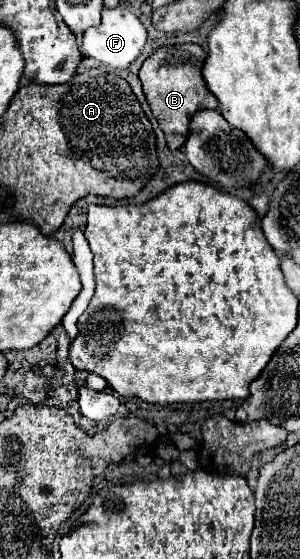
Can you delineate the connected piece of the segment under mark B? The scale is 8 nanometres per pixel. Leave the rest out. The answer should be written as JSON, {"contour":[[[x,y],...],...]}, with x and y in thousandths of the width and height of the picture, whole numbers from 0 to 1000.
{"contour":[[[583,79],[517,89],[470,118],[463,143],[477,150],[477,165],[490,172],[490,182],[530,215],[563,268],[597,268],[623,243],[630,243],[630,218],[650,200],[723,193],[723,175],[697,165],[683,143],[677,143],[677,114],[683,114],[683,89],[663,79]]]}

